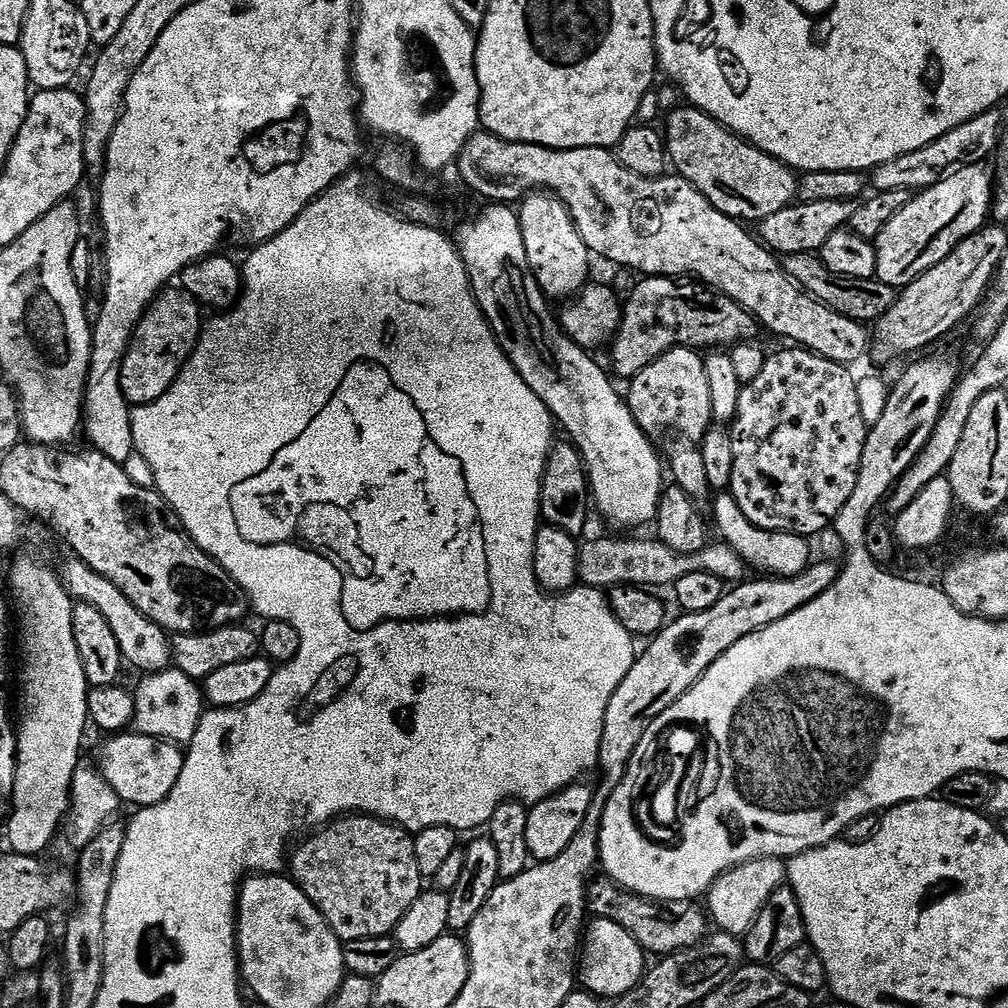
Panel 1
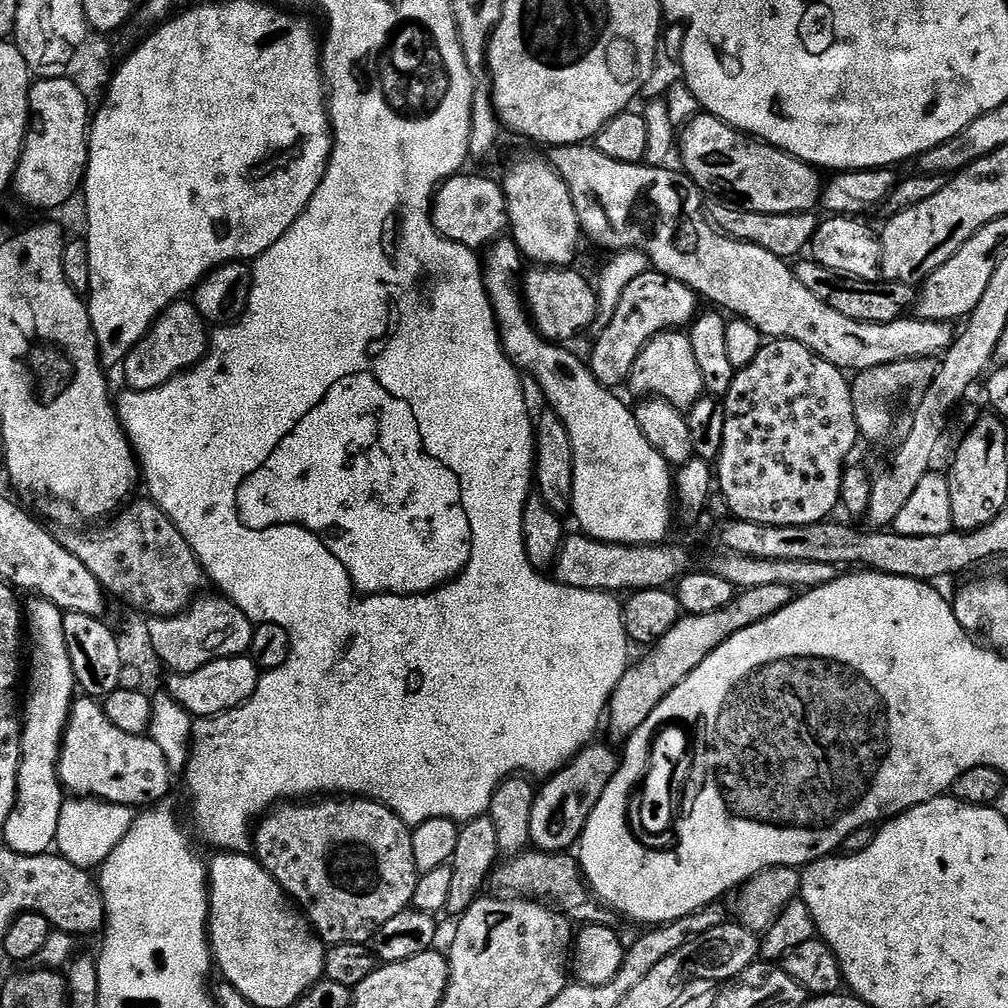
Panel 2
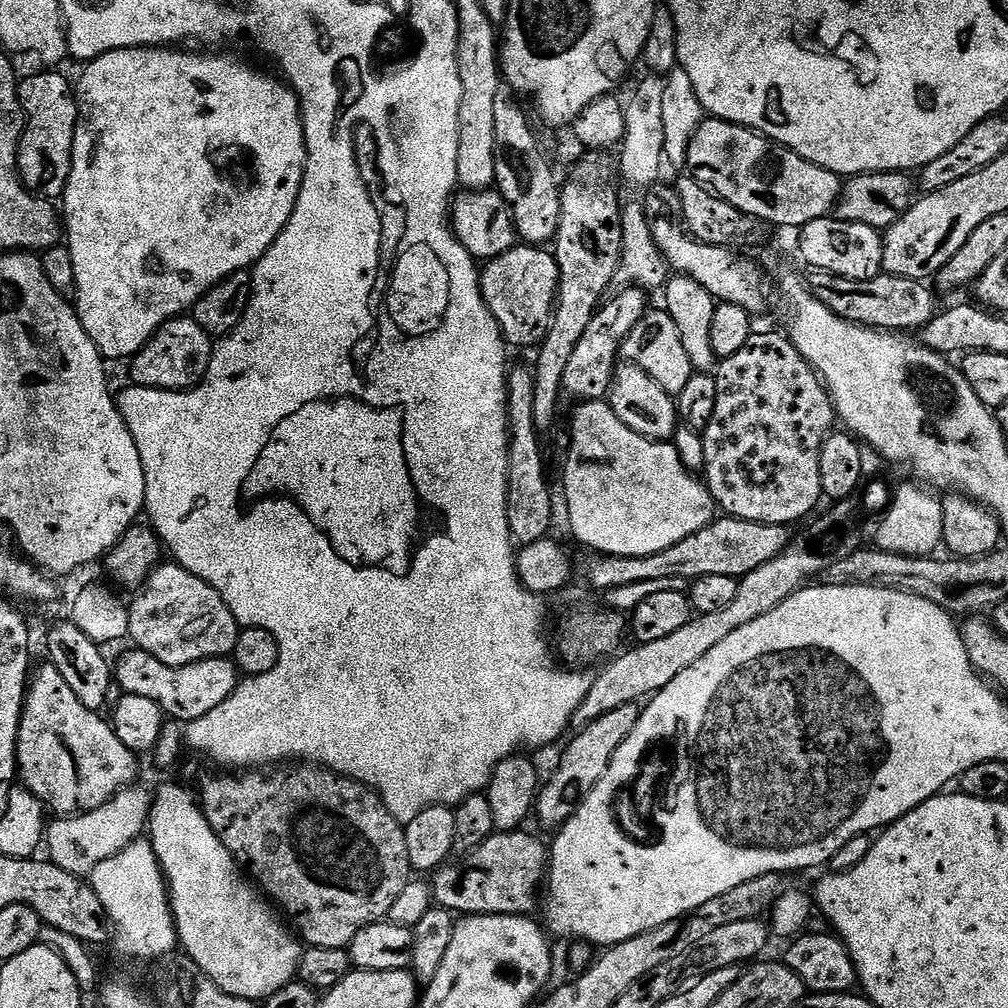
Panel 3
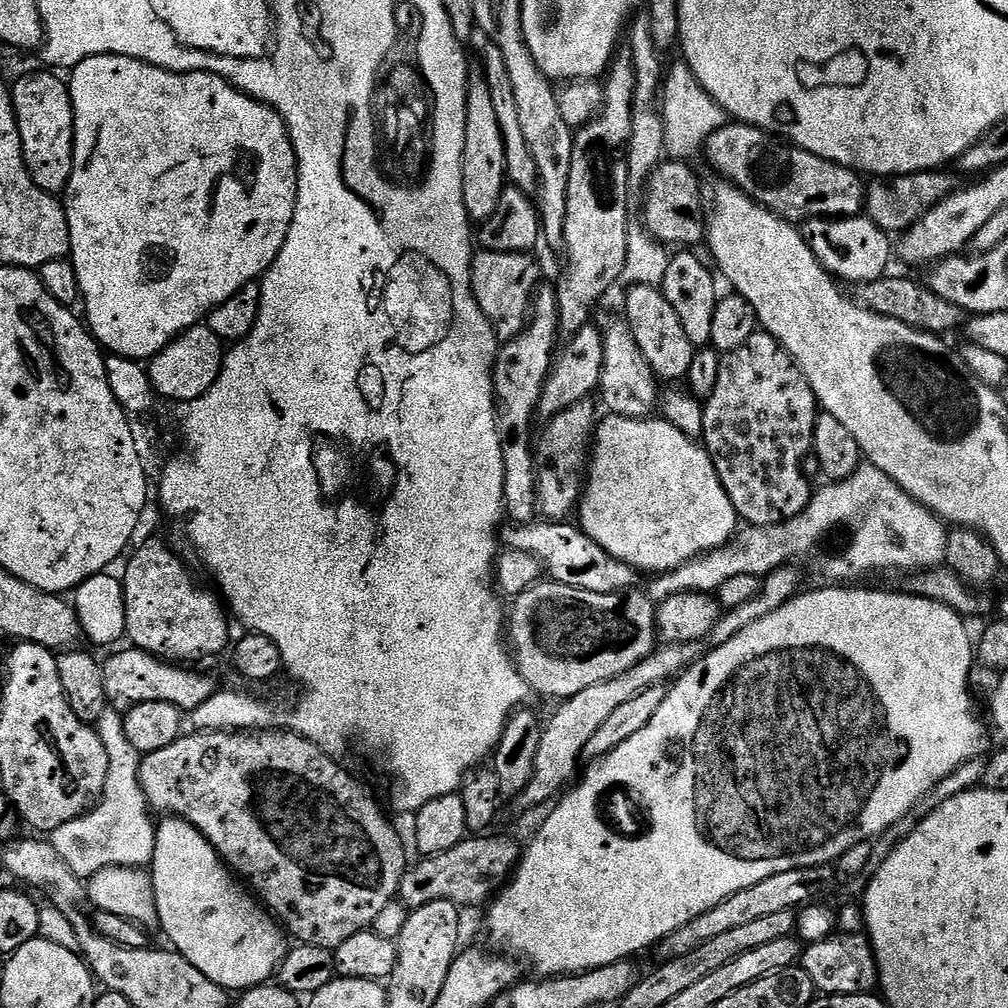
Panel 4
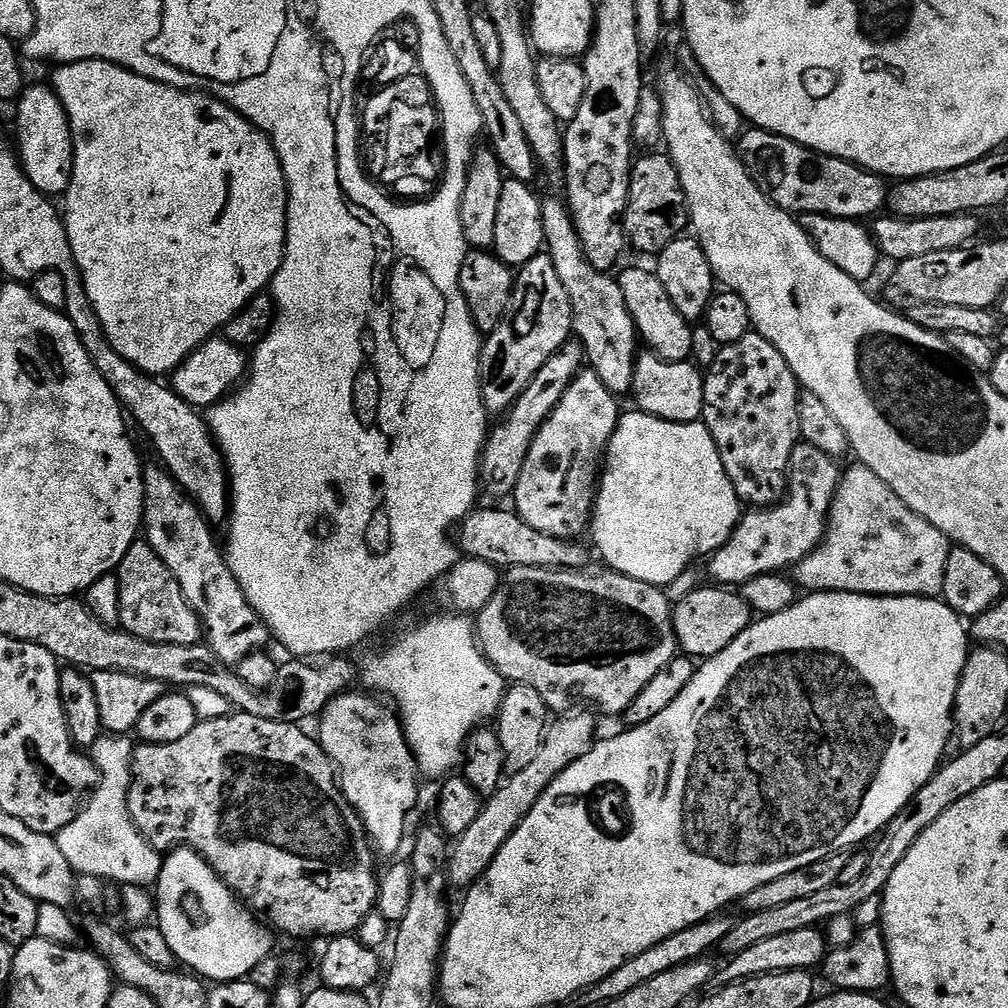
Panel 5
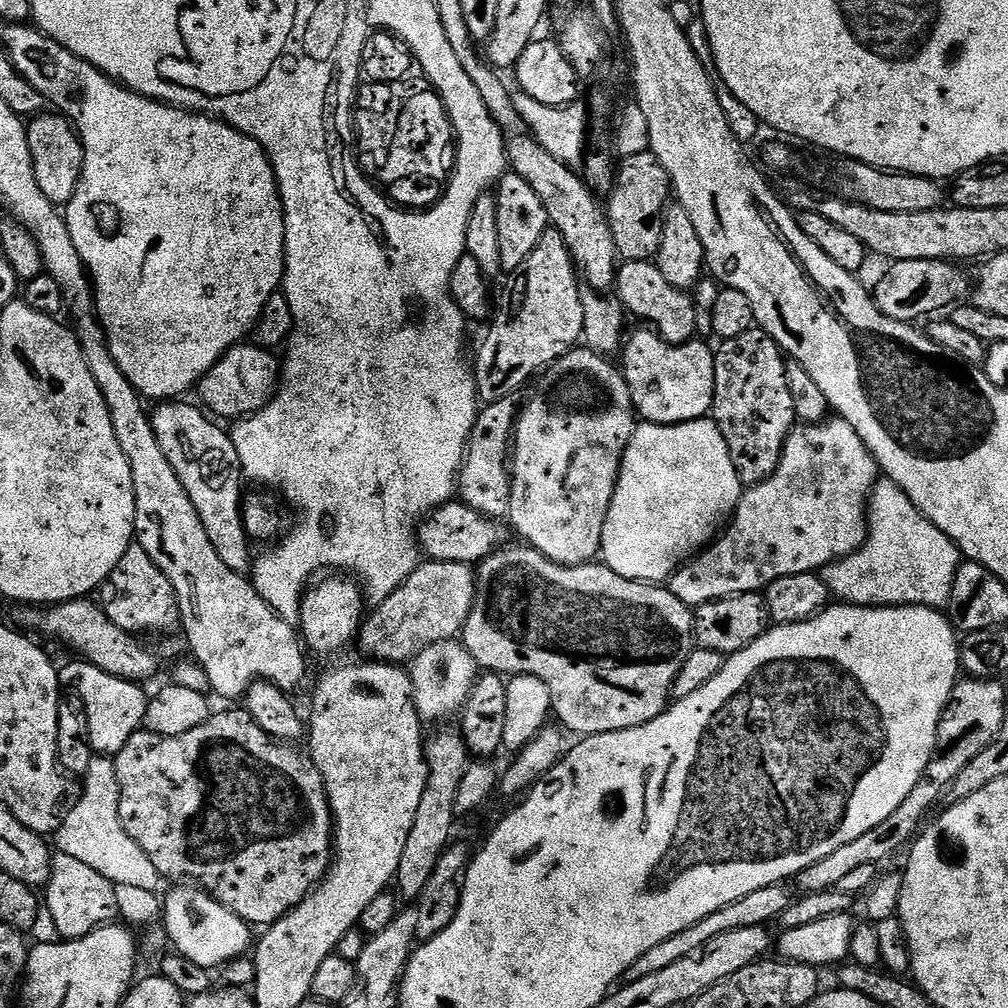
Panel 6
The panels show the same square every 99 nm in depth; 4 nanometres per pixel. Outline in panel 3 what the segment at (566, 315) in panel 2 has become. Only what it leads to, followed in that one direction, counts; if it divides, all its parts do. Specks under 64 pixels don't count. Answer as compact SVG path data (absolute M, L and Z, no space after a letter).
M517 246L497 260L487 261L480 272L480 292L513 349L543 344L552 329L560 290L560 263L551 251L544 251L548 250L540 246Z

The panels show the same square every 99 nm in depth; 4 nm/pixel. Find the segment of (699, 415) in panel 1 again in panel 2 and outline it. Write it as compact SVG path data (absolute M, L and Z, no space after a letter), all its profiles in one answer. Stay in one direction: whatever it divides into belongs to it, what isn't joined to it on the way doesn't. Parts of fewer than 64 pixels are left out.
M680 330L660 332L638 354L634 366L626 381L627 387L632 387L640 398L655 398L665 400L681 410L689 410L705 395L702 382L702 370L698 370L698 361L694 359L694 346L690 346L690 338Z

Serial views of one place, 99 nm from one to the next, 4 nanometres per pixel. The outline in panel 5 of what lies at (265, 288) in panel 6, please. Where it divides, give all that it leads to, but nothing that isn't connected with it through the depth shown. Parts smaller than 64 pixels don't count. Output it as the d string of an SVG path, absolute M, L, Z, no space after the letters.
M79 60L73 64L61 64L55 70L57 72L50 84L66 110L72 127L72 145L76 148L72 181L62 200L62 219L86 292L110 346L140 372L153 378L167 377L196 349L217 335L252 299L261 295L280 269L288 237L288 183L284 168L272 139L216 96L154 82L150 78L142 78L142 74L126 70L121 64L105 60Z

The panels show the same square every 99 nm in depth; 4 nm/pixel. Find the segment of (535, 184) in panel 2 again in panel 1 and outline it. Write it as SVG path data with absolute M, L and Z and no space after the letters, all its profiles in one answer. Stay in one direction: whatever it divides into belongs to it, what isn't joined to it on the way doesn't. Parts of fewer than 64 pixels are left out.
M533 190L519 201L518 215L522 226L522 242L526 242L526 258L540 289L549 298L575 297L576 293L589 283L590 253L564 203L557 196L543 190Z

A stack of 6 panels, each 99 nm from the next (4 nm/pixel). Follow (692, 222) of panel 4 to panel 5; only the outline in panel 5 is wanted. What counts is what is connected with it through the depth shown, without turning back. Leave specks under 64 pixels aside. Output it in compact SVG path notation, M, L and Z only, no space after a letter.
M667 155L644 156L635 161L632 166L632 177L630 178L630 194L628 205L624 211L624 233L628 236L628 243L640 252L652 252L658 254L667 246L671 240L676 239L689 227L690 217L688 215L688 199L682 188L682 182L678 178L678 170L672 165Z

